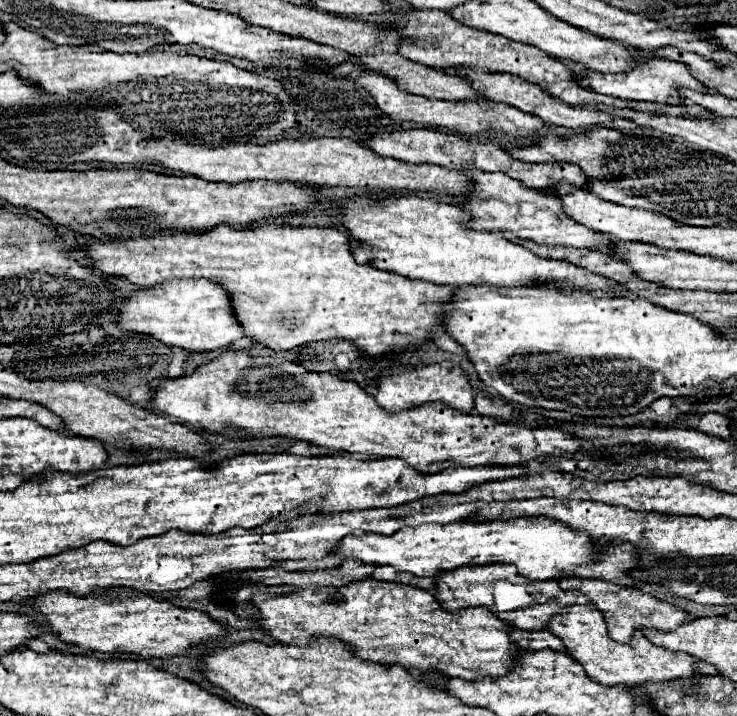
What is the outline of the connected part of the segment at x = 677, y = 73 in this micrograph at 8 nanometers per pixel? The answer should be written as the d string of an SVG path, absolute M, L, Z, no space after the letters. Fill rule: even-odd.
M647 59L643 63L639 63L633 71L629 73L619 73L619 75L597 75L595 71L579 71L579 77L583 79L583 85L611 95L611 97L619 97L619 99L635 99L635 101L657 101L657 103L667 103L667 105L683 105L683 97L679 95L679 89L687 87L693 91L711 91L709 87L705 87L703 83L699 83L699 79L695 79L689 71L687 65L679 63L679 61L669 61L669 59Z

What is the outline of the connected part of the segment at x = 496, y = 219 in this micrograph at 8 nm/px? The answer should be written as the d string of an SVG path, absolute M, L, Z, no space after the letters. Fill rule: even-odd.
M471 169L471 179L475 183L475 191L471 199L463 201L463 209L471 215L471 229L495 231L495 233L513 233L523 241L533 241L537 245L563 245L563 247L585 247L603 251L613 255L609 235L589 231L575 219L571 219L563 211L563 203L555 191L549 189L529 189L523 183L503 175L503 173L483 173L479 169Z

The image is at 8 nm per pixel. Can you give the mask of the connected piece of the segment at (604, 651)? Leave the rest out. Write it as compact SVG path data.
M573 605L559 615L553 615L549 621L549 631L563 639L569 655L577 659L585 673L601 683L601 685L631 685L637 687L639 683L665 683L675 679L695 679L697 671L697 659L693 659L687 653L673 653L663 647L653 645L647 641L643 633L635 633L631 643L619 645L615 643L607 633L605 617L595 605Z

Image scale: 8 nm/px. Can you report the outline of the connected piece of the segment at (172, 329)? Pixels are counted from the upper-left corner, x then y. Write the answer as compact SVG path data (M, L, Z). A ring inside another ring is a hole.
M171 279L151 289L139 289L119 307L119 327L133 333L153 335L169 347L187 351L213 351L229 347L235 339L243 337L243 325L235 319L231 295L225 287L209 279Z

